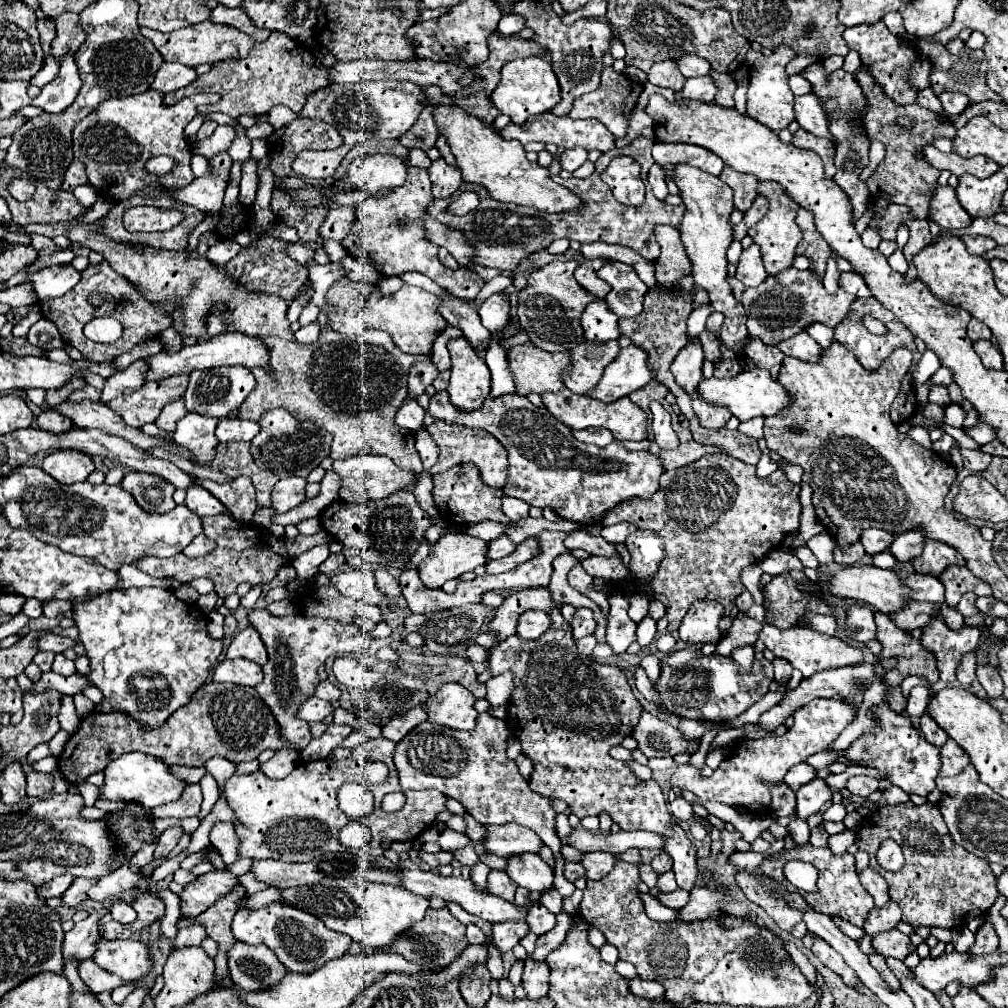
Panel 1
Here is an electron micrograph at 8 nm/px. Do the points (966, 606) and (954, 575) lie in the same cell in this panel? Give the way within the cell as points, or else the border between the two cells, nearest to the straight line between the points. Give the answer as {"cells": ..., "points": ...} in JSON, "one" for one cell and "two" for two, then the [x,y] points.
{"cells":"two","points":[[956,607],[959,604],[960,600],[962,599],[962,597],[968,592],[973,592],[973,594],[975,594],[975,596],[978,597]]}

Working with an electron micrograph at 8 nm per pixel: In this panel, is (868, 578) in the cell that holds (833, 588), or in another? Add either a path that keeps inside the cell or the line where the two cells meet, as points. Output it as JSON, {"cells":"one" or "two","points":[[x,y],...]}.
{"cells":"one","points":[[851,581]]}

